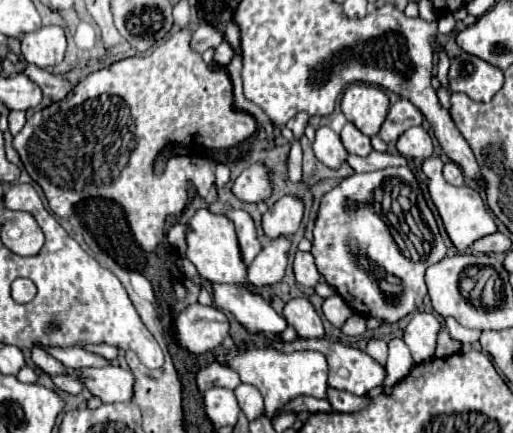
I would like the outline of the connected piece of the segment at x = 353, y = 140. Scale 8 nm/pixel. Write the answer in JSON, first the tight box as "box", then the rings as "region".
{"box":[340,123,372,157],"region":[[[346,123],[346,125],[344,125],[344,129],[342,129],[340,137],[342,137],[342,143],[344,143],[346,151],[348,151],[348,153],[352,153],[352,155],[366,157],[366,155],[372,151],[370,137],[362,135],[362,133],[352,125],[352,123]]]}

